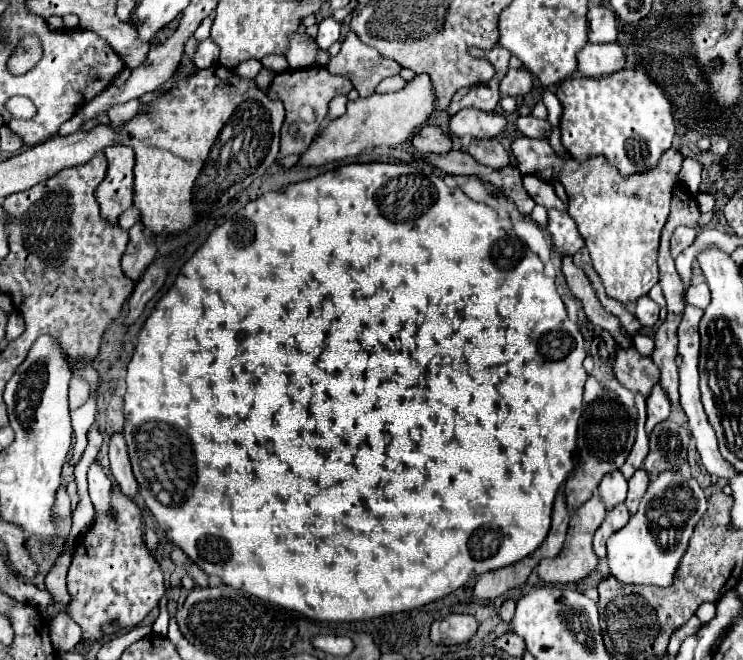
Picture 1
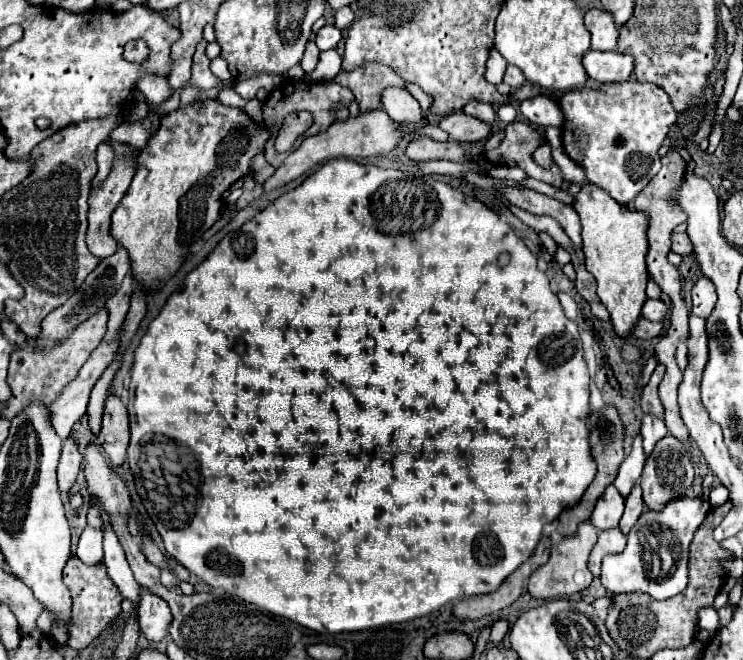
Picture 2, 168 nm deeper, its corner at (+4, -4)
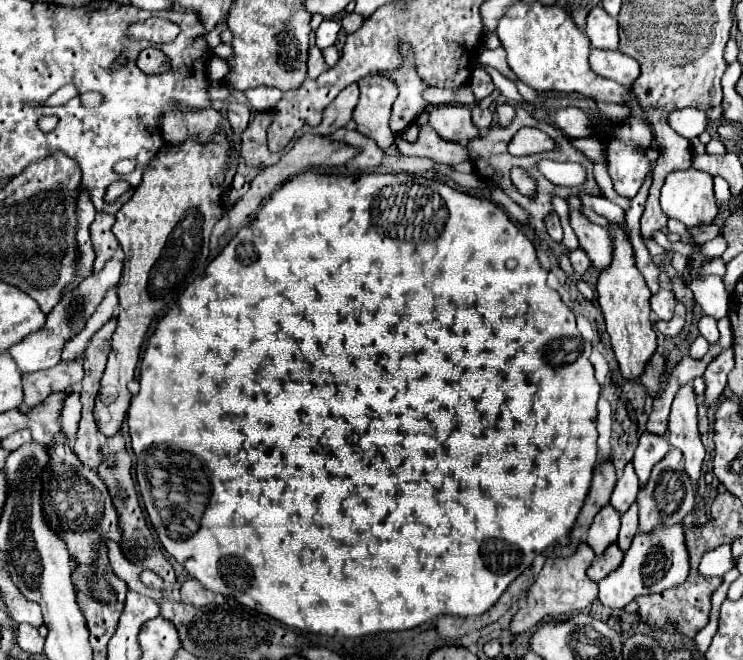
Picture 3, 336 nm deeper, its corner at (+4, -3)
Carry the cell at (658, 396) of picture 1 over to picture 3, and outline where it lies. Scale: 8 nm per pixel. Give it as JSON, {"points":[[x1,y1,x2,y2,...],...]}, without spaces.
{"points":[[645,431,639,439,639,445,635,449,635,457,633,457,633,467,635,467,635,473,639,477,639,483,641,487,645,487,649,475,651,475,651,469,653,465,657,465,669,451,669,441,659,437,659,435,653,435,649,431]]}

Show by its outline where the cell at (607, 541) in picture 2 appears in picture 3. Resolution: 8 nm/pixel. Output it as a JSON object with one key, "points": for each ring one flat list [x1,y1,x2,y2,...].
{"points":[[611,545,611,547,587,569,587,575,589,575,591,581,597,583,597,581,601,581,605,575,613,573,613,571,621,565,621,561,623,561,623,555,621,555,619,547,617,547,617,545]]}

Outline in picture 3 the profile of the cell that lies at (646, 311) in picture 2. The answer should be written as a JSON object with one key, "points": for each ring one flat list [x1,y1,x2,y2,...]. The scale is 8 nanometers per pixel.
{"points":[[661,289,659,293,655,293,651,297,651,311,657,319,663,319,663,321,669,321,673,317,673,311,675,311,675,295,673,291,665,291]]}

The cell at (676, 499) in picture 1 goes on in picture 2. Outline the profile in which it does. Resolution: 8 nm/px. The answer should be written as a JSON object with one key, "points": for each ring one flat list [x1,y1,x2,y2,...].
{"points":[[703,498,669,500,661,512,645,510,637,524,627,534,627,546,621,554,609,554,603,560,601,584,611,594,621,592,647,592,655,600,667,600,681,594,687,586,687,560,689,544,711,510]]}

